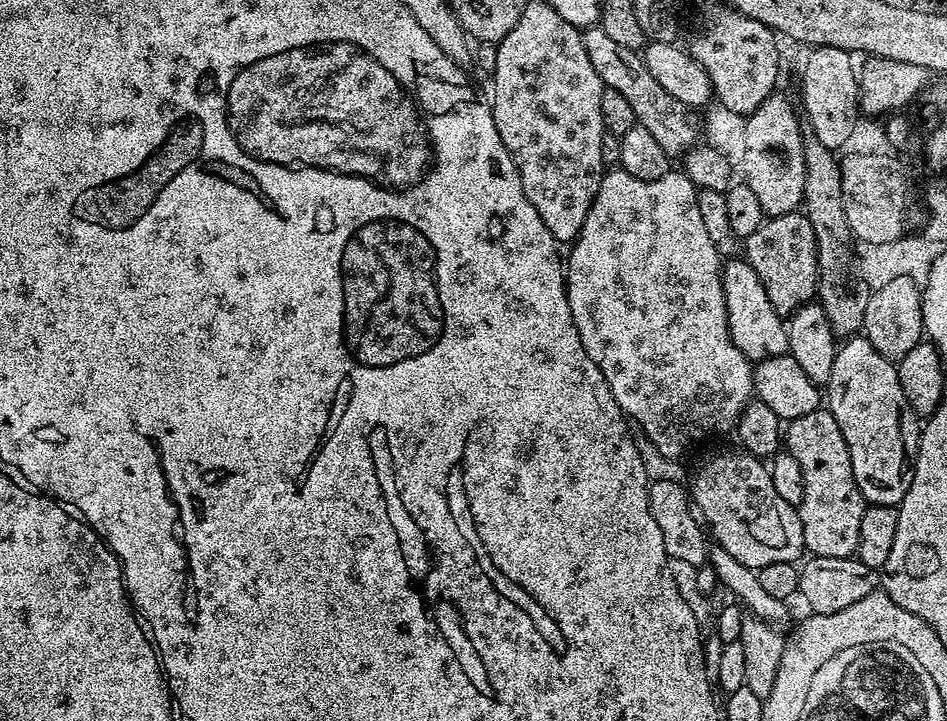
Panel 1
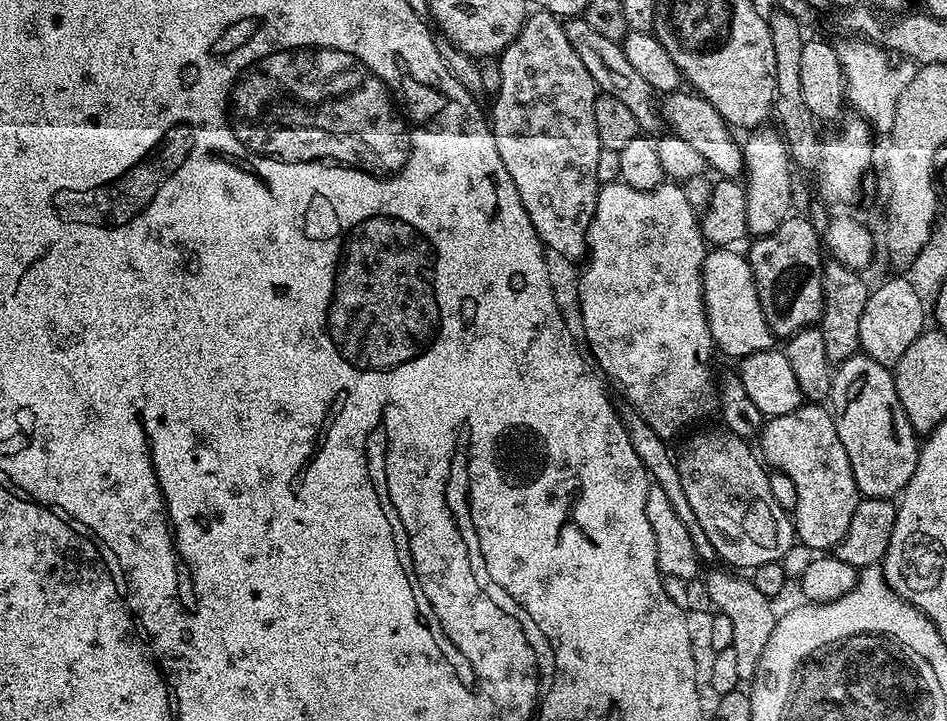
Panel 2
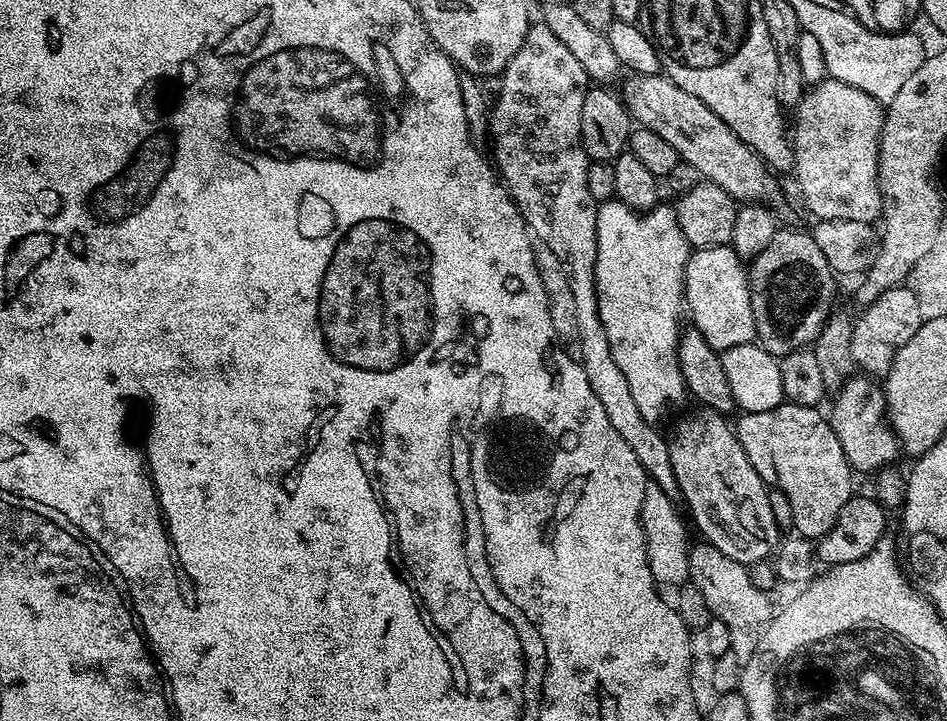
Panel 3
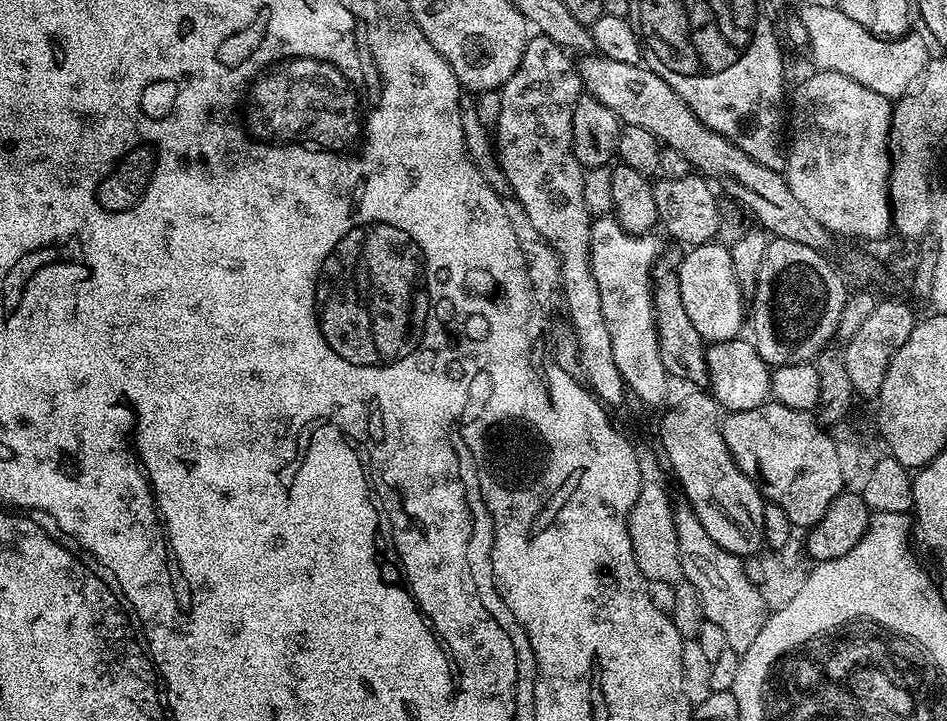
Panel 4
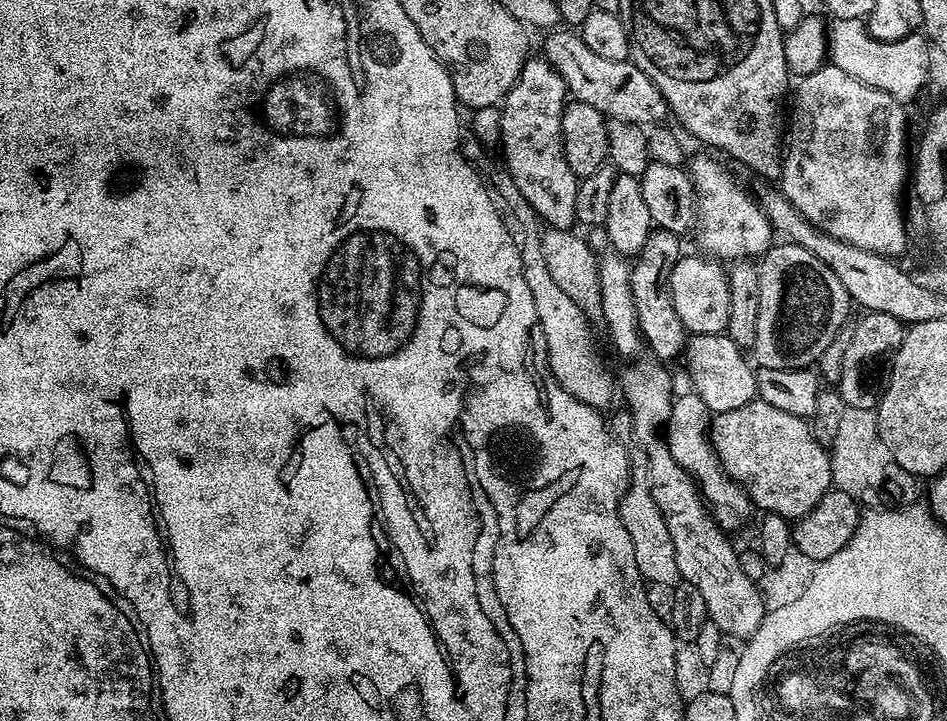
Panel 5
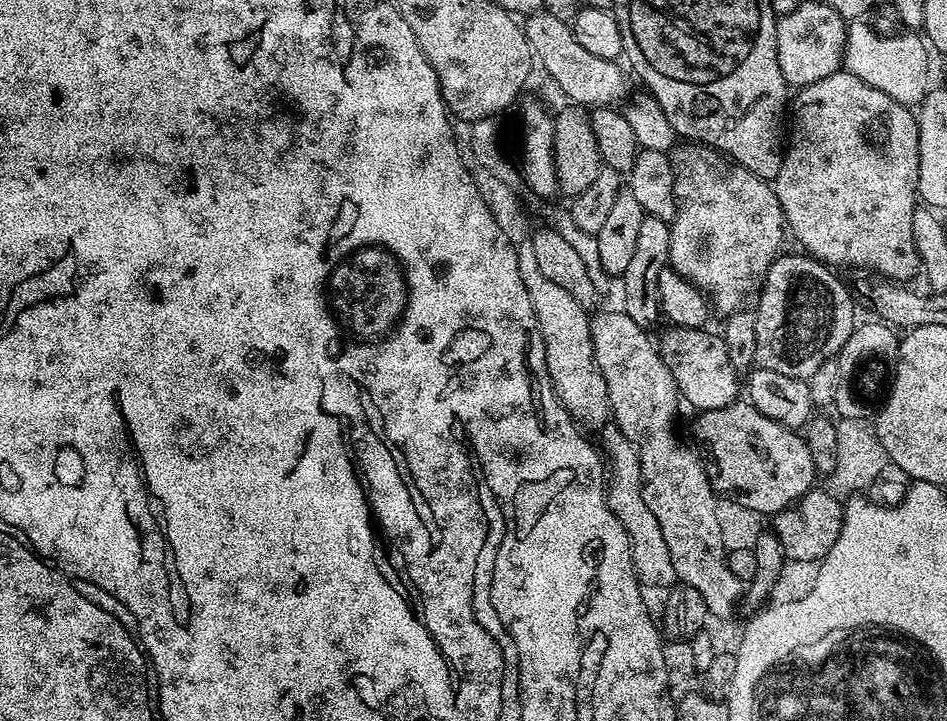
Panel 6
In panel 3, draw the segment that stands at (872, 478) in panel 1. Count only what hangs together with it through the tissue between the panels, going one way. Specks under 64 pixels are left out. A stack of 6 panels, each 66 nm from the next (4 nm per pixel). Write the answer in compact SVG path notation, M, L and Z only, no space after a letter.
M853 374L840 392L835 393L834 400L836 405L830 411L832 429L834 434L838 434L838 442L842 442L842 450L853 469L857 473L876 474L883 468L895 465L895 460L902 456L902 449L896 431L888 423L883 387L867 374Z

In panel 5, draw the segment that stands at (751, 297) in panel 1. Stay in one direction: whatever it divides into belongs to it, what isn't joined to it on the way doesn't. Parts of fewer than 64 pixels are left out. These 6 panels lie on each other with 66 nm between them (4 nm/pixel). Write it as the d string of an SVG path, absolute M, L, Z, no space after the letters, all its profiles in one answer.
M683 255L671 270L668 287L674 310L677 311L678 318L682 319L685 331L691 335L723 333L728 327L730 310L727 271L717 259L695 255Z

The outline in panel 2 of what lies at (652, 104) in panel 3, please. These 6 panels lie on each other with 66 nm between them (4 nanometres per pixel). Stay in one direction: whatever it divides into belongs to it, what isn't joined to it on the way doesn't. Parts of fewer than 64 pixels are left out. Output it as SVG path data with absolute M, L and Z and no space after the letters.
M677 90L667 93L663 97L664 105L659 105L658 111L663 117L663 123L678 137L686 138L686 142L690 142L690 146L694 146L694 150L698 150L698 154L702 154L705 165L709 169L712 168L724 178L736 178L744 172L744 150L732 135L733 129L727 122L720 117L718 110L714 110L714 106L710 106L710 102L702 95L695 91Z

